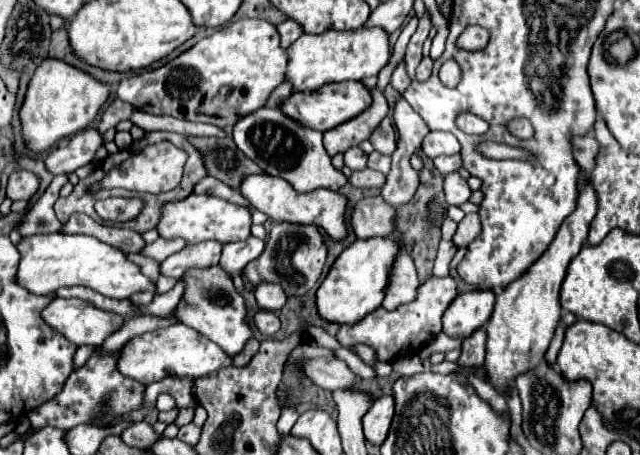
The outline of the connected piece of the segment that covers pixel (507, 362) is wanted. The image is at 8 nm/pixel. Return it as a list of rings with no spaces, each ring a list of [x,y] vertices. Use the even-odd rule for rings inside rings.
[[[582,171],[580,193],[578,193],[578,203],[576,203],[574,213],[568,215],[568,219],[564,219],[556,237],[552,239],[548,249],[542,253],[542,257],[536,259],[522,273],[522,277],[514,279],[504,291],[498,293],[494,313],[486,325],[488,343],[486,343],[484,367],[486,367],[490,383],[500,393],[504,393],[510,383],[514,383],[516,375],[528,369],[534,369],[542,361],[550,345],[550,339],[554,335],[554,329],[560,323],[562,307],[558,303],[560,301],[558,293],[566,275],[566,267],[578,255],[578,251],[586,245],[590,223],[596,217],[596,211],[598,211],[598,199],[590,183],[590,175]]]

